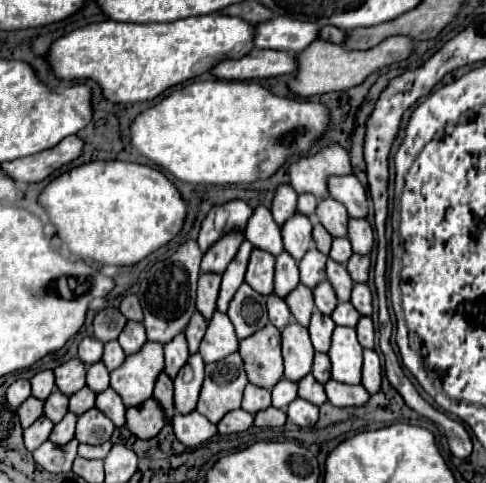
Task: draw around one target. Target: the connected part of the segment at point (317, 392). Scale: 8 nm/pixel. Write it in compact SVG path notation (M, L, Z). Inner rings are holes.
M311 374L303 376L303 378L297 382L297 386L299 386L299 396L305 398L305 400L309 400L309 402L313 402L315 406L319 406L319 404L325 402L323 384L319 384L317 380L313 380Z

